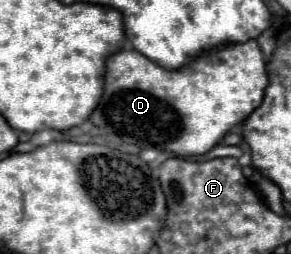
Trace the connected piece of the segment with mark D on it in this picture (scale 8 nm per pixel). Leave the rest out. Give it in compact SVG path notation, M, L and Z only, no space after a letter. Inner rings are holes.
M255 40L223 44L199 54L179 70L167 70L137 50L119 50L105 60L105 86L91 122L139 148L153 146L179 156L209 152L261 102L267 88L265 60ZM181 108L181 134L179 110Z

